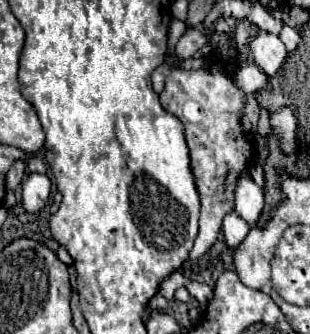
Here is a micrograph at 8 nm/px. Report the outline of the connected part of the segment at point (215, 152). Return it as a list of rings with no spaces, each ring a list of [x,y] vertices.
[[[227,62],[225,66],[231,66],[219,74],[211,74],[209,72],[209,64],[201,66],[199,70],[181,70],[175,68],[167,80],[165,80],[165,88],[159,94],[161,96],[161,104],[167,112],[175,114],[183,126],[185,126],[185,138],[189,144],[189,152],[191,152],[191,168],[195,174],[195,182],[197,182],[197,190],[201,196],[201,218],[199,218],[199,236],[195,240],[193,250],[189,252],[189,258],[185,260],[185,266],[191,268],[195,264],[199,264],[201,256],[217,242],[219,232],[223,230],[223,218],[233,212],[235,206],[235,188],[237,188],[237,180],[247,172],[247,166],[253,162],[253,154],[251,154],[251,138],[241,130],[241,118],[243,118],[243,108],[247,104],[247,96],[245,92],[237,86],[237,82],[233,80],[233,72],[235,66],[233,62]]]

